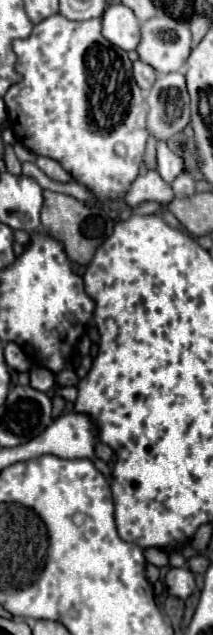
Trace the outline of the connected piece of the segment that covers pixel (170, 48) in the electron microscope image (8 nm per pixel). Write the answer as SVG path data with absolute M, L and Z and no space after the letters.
M158 16L146 20L142 26L142 40L136 48L140 60L154 66L160 74L184 70L184 60L192 50L192 34L186 24Z

